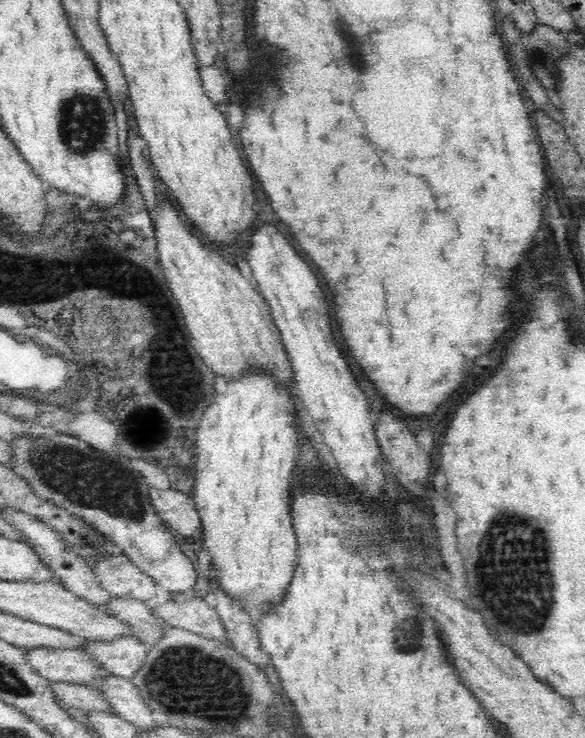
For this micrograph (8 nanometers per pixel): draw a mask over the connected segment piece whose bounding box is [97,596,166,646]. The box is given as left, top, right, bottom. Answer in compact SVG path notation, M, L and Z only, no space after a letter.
M112 596L108 602L98 604L97 608L104 609L108 615L120 619L128 626L128 634L138 638L149 646L160 636L160 630L166 626L154 615L148 613L146 602L134 598Z

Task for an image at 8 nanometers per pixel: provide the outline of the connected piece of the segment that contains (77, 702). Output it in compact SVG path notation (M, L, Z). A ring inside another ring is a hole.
M49 681L52 693L56 698L65 702L66 706L72 706L83 711L96 709L102 711L110 709L105 702L104 696L100 691L90 686L90 684L80 684L79 682Z

